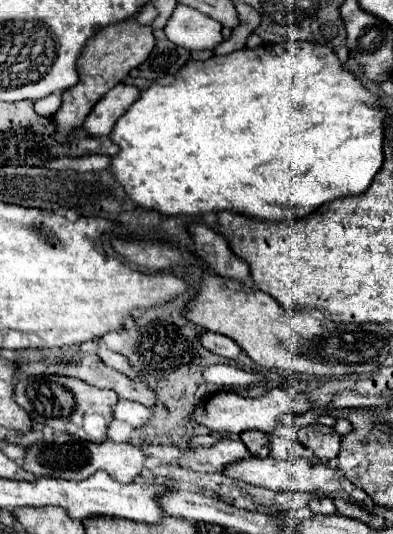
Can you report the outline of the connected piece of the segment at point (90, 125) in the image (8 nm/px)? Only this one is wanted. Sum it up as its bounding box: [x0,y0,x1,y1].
[84,84,140,136]

